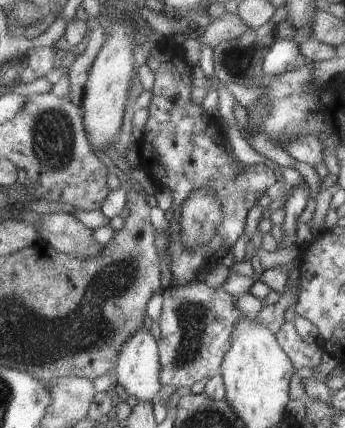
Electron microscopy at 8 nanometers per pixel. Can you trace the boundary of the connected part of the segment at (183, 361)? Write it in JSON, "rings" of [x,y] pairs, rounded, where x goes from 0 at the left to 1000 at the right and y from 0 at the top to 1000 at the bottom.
{"rings":[[[580,654],[519,671],[496,666],[472,680],[461,752],[467,785],[455,801],[472,900],[525,902],[542,911],[562,893],[609,883],[614,869],[641,855],[667,818],[678,769],[704,743],[684,713],[687,701],[690,694],[655,675],[609,675],[594,657]]]}

